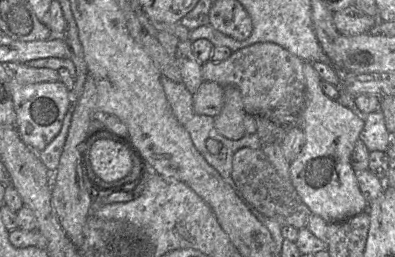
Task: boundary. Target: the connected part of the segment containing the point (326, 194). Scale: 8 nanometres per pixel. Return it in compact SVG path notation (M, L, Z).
M305 62L303 72L306 81L306 101L301 111L301 117L305 144L296 158L290 163L289 179L301 200L314 215L320 216L327 223L343 221L367 211L369 208L369 203L358 186L350 161L352 150L359 139L365 122L352 110L340 104L337 100L328 98L323 93L321 78L311 62Z

